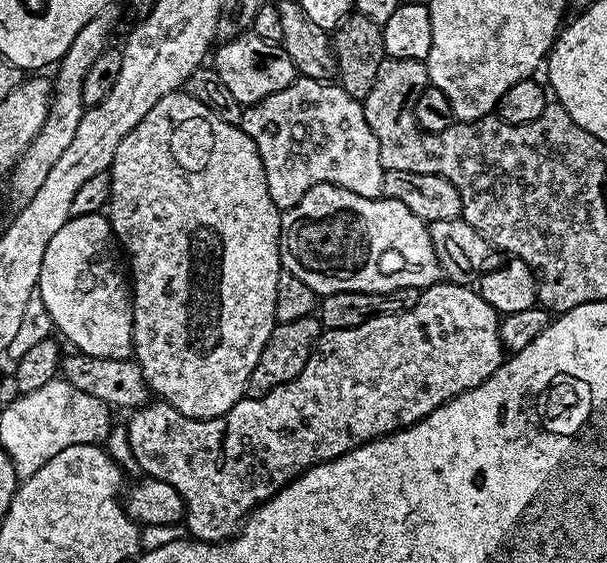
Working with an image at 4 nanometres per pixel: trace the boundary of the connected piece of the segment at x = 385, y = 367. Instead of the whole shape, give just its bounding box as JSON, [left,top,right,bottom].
[127,282,505,544]

